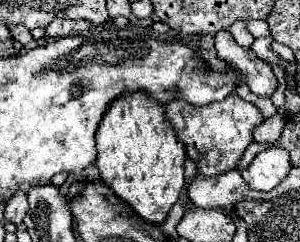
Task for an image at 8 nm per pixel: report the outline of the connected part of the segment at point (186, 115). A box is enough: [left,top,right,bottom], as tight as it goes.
[165,96,263,178]

